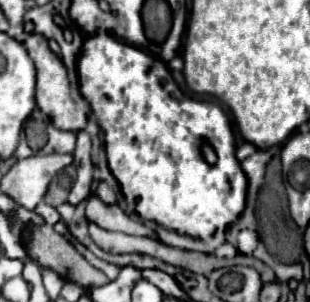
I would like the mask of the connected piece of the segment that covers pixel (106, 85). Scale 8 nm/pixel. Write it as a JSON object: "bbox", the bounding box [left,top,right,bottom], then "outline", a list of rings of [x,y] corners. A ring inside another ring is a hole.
{"bbox":[78,34,248,240],"outline":[[[96,34],[88,38],[84,50],[84,56],[78,60],[80,94],[88,100],[102,128],[108,166],[120,184],[128,208],[142,218],[154,220],[168,230],[196,240],[214,240],[218,234],[226,232],[246,206],[248,180],[236,158],[234,134],[224,110],[212,102],[196,102],[186,98],[178,90],[168,66],[162,60],[156,62],[146,52],[120,42],[110,34]],[[206,142],[218,156],[214,166],[210,166],[202,156],[202,144]]]}

